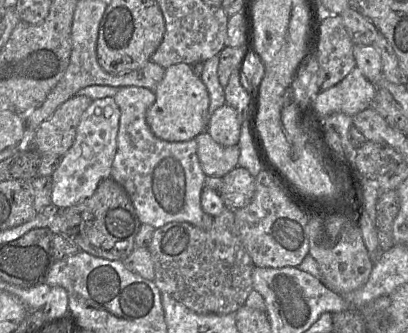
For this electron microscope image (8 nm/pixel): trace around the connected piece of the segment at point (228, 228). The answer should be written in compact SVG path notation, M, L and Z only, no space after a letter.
M227 207L213 219L209 229L194 226L188 222L170 222L154 230L148 247L154 264L154 283L160 292L167 293L176 301L199 314L235 313L244 305L253 290L253 260L243 245L235 224L234 211Z

